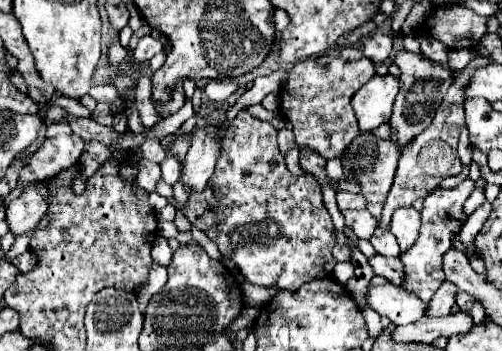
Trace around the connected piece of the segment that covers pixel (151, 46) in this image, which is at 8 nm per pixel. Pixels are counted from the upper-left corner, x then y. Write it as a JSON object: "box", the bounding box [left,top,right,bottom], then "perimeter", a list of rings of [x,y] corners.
{"box":[134,35,162,63],"perimeter":[[[144,35],[144,37],[140,37],[140,41],[138,41],[136,49],[134,49],[134,59],[138,59],[140,63],[146,63],[160,51],[162,51],[160,39],[154,39],[152,35]]]}

